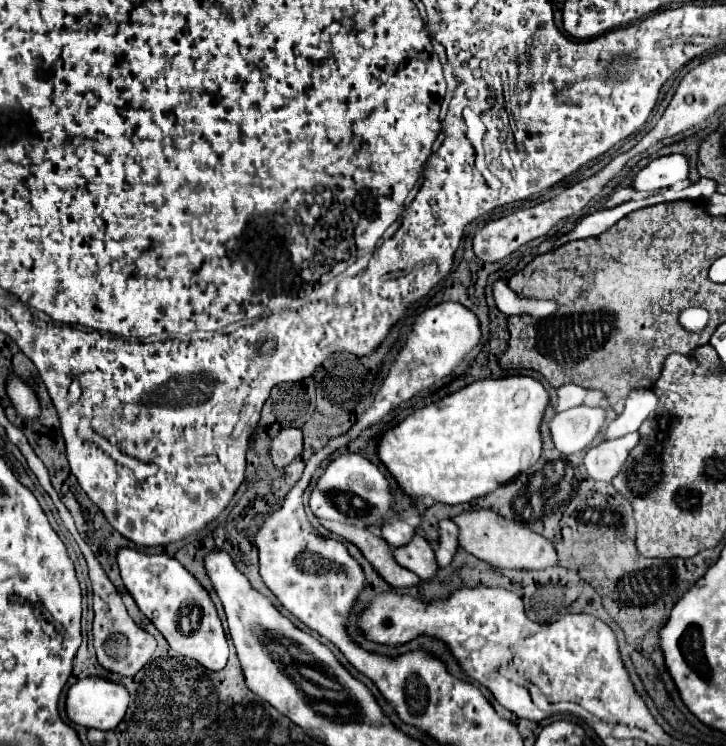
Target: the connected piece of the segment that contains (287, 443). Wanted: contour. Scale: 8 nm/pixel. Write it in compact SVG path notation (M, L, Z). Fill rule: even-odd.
M282 428L270 442L270 458L276 468L288 466L302 454L302 432L298 428Z

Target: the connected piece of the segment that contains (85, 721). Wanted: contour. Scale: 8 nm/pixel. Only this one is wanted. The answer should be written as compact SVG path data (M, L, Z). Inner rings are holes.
M84 678L78 680L74 686L68 690L66 698L66 714L68 718L84 728L96 728L96 730L114 730L120 720L124 718L128 708L128 692L122 684L104 680L104 678Z

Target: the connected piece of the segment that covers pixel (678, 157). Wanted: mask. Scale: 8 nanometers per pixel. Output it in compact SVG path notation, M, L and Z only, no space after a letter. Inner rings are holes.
M682 154L660 156L644 166L630 186L638 192L658 192L660 188L670 188L676 182L688 178L688 160Z

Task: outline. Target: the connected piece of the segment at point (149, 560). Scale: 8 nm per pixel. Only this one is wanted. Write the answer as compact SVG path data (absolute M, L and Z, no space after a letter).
M130 548L118 552L118 566L126 590L132 594L140 612L158 628L170 648L184 658L192 658L204 668L218 672L228 660L228 642L216 608L200 582L176 560L166 554L140 554Z

